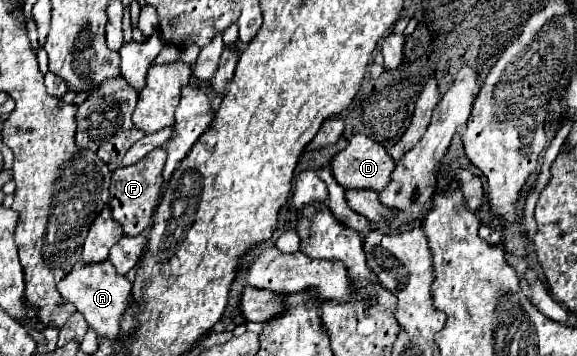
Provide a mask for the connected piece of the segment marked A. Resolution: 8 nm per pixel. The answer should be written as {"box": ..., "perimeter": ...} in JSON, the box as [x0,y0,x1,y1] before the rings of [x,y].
{"box":[56,261,132,339],"perimeter":[[[80,261],[78,265],[72,267],[72,271],[56,285],[62,297],[66,297],[70,303],[76,305],[76,309],[84,315],[88,325],[98,333],[98,337],[108,337],[114,339],[120,329],[120,317],[128,307],[130,299],[130,289],[132,283],[124,277],[118,275],[114,265],[110,261],[102,261],[98,265],[86,265]]]}

